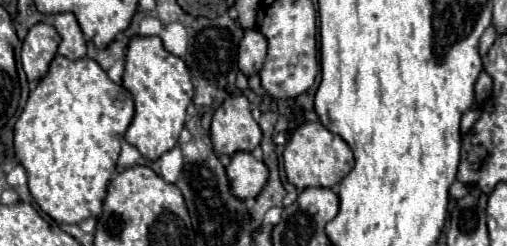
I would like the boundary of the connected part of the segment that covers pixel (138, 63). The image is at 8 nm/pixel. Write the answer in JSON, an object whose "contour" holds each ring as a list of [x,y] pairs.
{"contour":[[[133,37],[127,49],[123,87],[135,101],[135,117],[123,137],[137,147],[143,157],[155,161],[177,145],[179,133],[185,127],[187,107],[193,99],[189,69],[183,59],[165,51],[159,37]]]}

